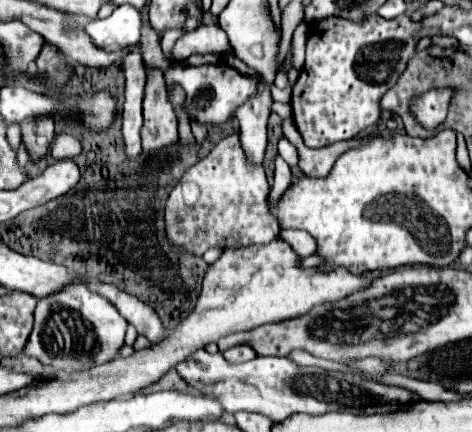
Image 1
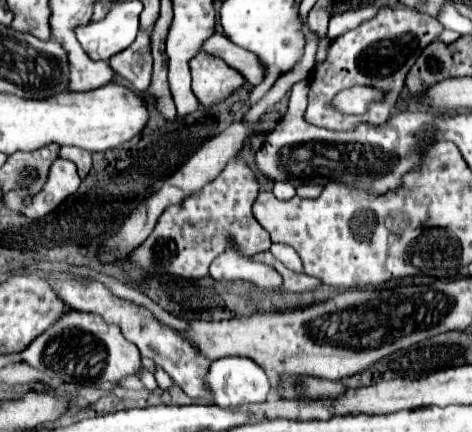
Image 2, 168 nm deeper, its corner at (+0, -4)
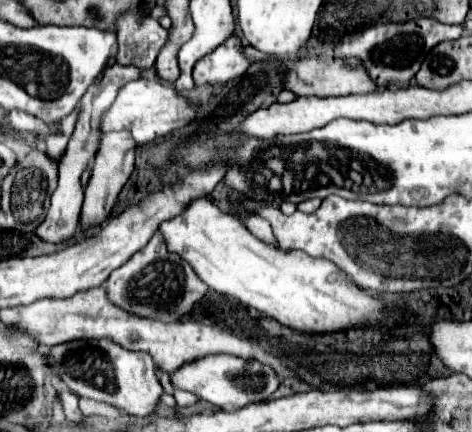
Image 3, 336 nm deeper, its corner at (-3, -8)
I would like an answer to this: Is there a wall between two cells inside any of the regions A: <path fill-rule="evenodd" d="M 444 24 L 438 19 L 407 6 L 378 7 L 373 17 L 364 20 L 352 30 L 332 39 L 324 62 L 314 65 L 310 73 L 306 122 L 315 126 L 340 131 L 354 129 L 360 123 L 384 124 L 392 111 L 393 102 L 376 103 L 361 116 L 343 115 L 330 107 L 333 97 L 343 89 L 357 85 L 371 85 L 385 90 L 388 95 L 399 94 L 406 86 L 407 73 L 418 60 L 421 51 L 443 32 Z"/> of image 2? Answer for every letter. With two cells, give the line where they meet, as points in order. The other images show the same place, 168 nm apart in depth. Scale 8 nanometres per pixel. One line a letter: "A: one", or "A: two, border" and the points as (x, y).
A: one

